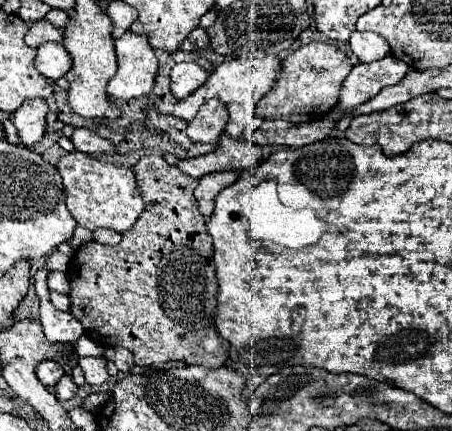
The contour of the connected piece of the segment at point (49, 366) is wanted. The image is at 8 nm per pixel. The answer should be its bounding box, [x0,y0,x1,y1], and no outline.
[36,361,64,387]

